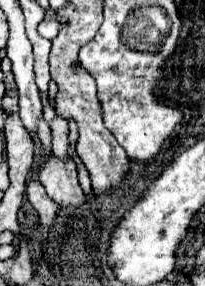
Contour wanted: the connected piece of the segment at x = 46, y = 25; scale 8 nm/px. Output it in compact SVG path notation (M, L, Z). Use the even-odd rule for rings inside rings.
M43 20L37 30L39 30L39 34L41 34L43 38L53 40L53 38L57 36L57 22L55 22L55 20Z

